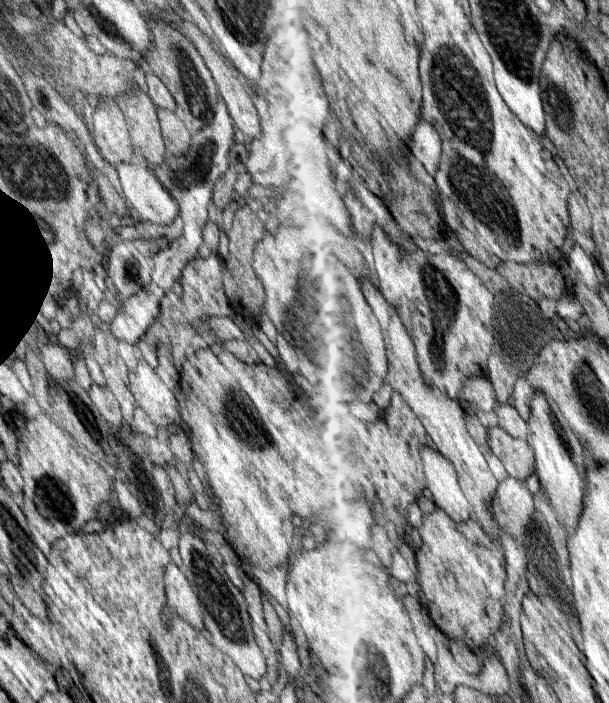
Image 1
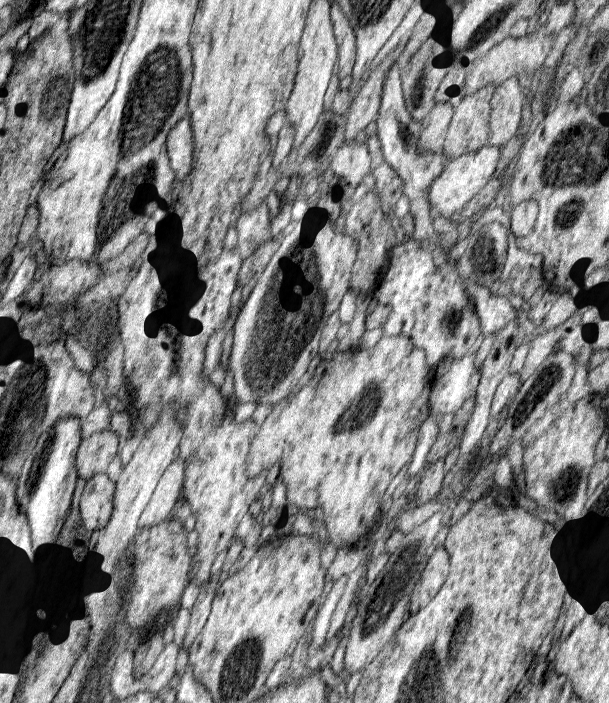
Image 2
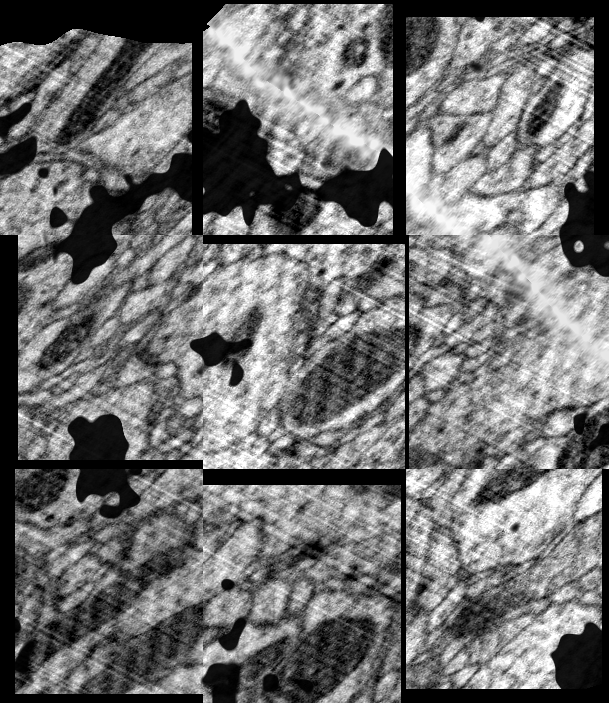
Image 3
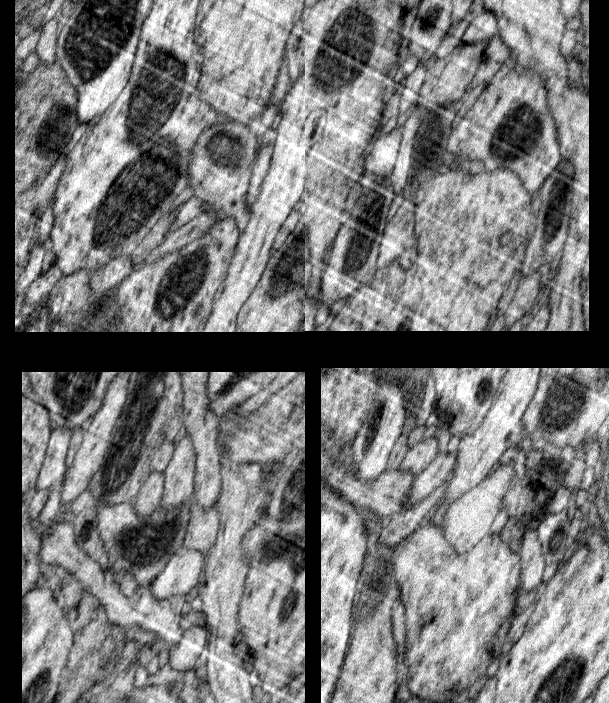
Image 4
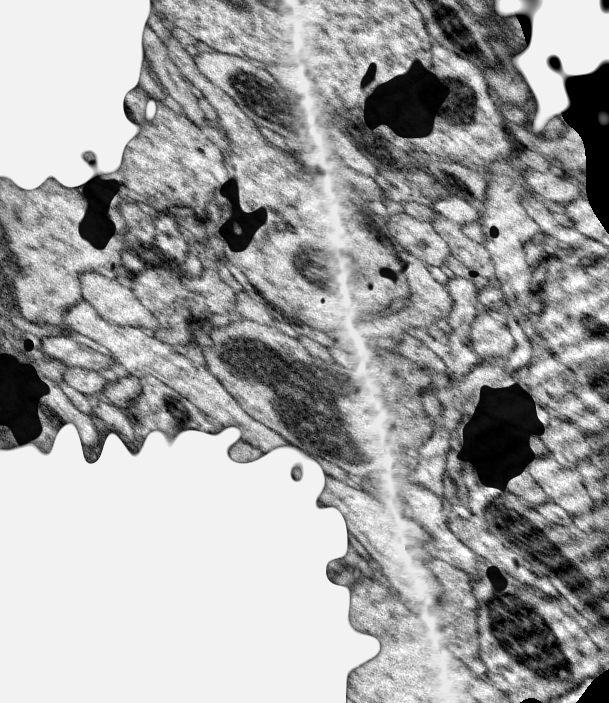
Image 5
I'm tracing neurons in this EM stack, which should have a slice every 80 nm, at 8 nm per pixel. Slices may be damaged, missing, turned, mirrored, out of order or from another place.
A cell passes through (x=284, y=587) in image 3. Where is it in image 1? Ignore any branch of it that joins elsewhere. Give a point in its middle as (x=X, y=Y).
(x=516, y=457)

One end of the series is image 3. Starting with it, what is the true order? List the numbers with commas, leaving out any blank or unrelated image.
3, 2, 1, 5, 4

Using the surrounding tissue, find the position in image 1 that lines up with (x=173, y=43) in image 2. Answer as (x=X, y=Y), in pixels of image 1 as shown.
(x=434, y=35)

